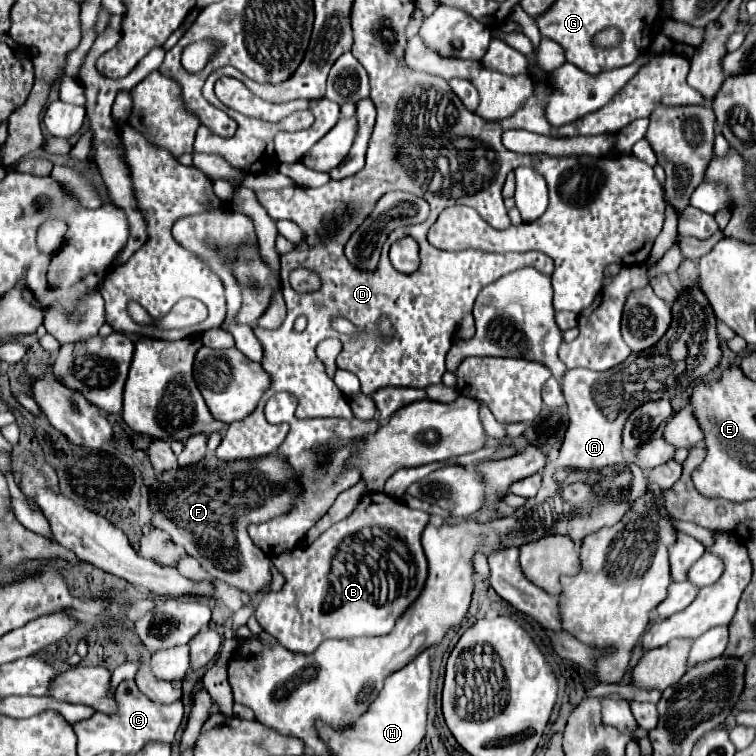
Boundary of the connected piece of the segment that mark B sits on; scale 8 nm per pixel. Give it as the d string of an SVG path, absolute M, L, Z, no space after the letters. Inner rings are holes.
M384 492L362 496L354 512L328 528L318 540L306 548L296 548L276 556L272 562L284 574L286 584L278 592L268 592L256 608L256 620L262 630L272 634L284 648L298 654L310 654L330 638L356 636L386 636L392 632L398 618L420 596L428 578L428 562L420 546L420 534L428 522L428 514L408 508Z

